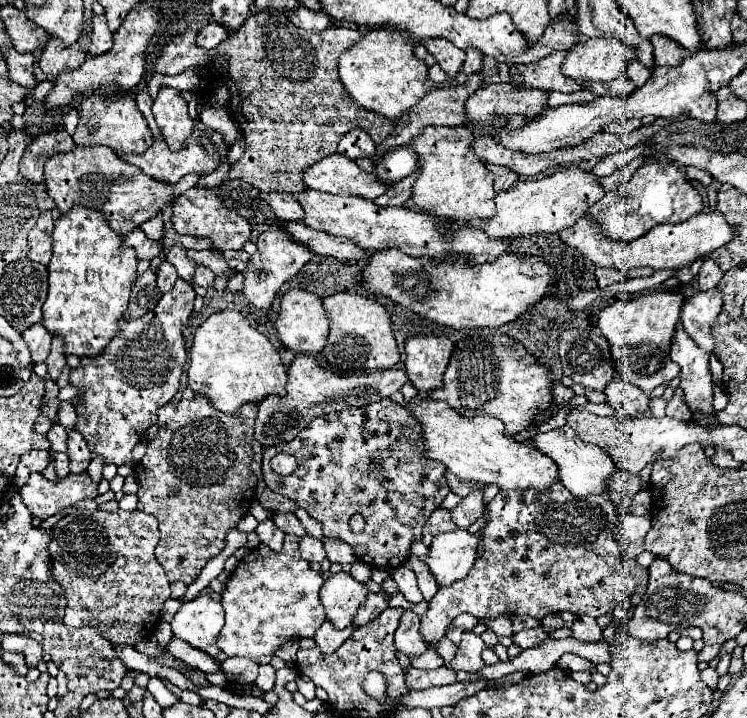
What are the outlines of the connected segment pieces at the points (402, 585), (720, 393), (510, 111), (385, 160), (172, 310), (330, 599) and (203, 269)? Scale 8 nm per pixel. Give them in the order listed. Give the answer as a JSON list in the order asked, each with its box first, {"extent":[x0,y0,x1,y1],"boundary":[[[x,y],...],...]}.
[{"extent":[391,566,423,604],"boundary":[[[399,566],[399,568],[393,568],[393,570],[391,570],[391,578],[397,582],[397,586],[399,586],[401,594],[407,598],[407,602],[411,602],[411,604],[423,602],[421,590],[419,590],[419,586],[417,586],[415,572],[411,572],[411,570],[405,568],[405,566]]]},{"extent":[713,386,729,412],"boundary":[[[718,386],[713,389],[713,397],[713,406],[717,412],[723,410],[729,402],[727,393]]]},{"extent":[465,84,547,122],"boundary":[[[489,84],[477,90],[465,104],[465,120],[491,122],[493,116],[525,114],[529,118],[543,114],[547,106],[547,90],[515,88],[511,84]]]},{"extent":[375,146,417,184],"boundary":[[[411,146],[387,150],[385,156],[377,160],[377,166],[375,166],[375,174],[389,184],[397,184],[399,180],[403,180],[415,170],[417,170],[417,154],[413,152]]]},{"extent":[69,280,195,464],"boundary":[[[177,280],[173,290],[163,294],[159,304],[149,310],[141,318],[131,318],[125,314],[119,320],[119,334],[105,346],[105,350],[97,356],[83,356],[79,368],[71,370],[69,380],[73,386],[81,388],[81,394],[71,400],[77,412],[75,430],[83,434],[87,440],[87,446],[93,454],[101,456],[105,464],[133,464],[131,460],[131,450],[135,444],[140,442],[141,434],[147,432],[151,424],[157,424],[157,410],[165,406],[179,390],[179,380],[183,374],[183,368],[187,364],[187,346],[181,334],[183,324],[187,322],[189,314],[193,312],[193,300],[195,300],[195,290],[189,282]]]},{"extent":[319,572,369,630],"boundary":[[[339,572],[339,574],[333,574],[331,578],[327,578],[319,592],[327,620],[337,630],[351,626],[353,616],[355,616],[357,608],[365,602],[367,592],[369,590],[361,582],[353,580],[345,572]]]},{"extent":[193,264,215,288],"boundary":[[[197,264],[195,274],[193,274],[193,284],[203,286],[203,288],[209,288],[209,286],[213,284],[213,280],[215,280],[215,274],[213,274],[213,272],[211,272],[207,266]]]}]

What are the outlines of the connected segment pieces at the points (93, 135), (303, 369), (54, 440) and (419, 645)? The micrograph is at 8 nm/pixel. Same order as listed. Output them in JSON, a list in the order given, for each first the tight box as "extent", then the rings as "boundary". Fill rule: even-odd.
[{"extent":[73,92,153,152],"boundary":[[[93,92],[81,98],[79,126],[73,134],[73,140],[77,146],[103,144],[103,146],[109,146],[113,150],[123,150],[123,152],[145,152],[153,142],[153,134],[131,94]]]},{"extent":[255,354,407,446],"boundary":[[[297,354],[291,366],[287,368],[287,388],[285,396],[267,396],[259,404],[259,414],[255,422],[255,440],[261,446],[275,446],[281,442],[291,442],[301,428],[309,426],[309,422],[321,414],[339,412],[351,406],[367,406],[381,398],[391,396],[401,390],[407,382],[405,370],[389,368],[377,372],[353,372],[353,374],[337,374],[333,372],[321,358],[311,354]]]},{"extent":[47,424,67,452],"boundary":[[[53,424],[47,432],[47,438],[51,442],[51,450],[53,452],[67,452],[67,434],[65,428],[59,424]]]},{"extent":[395,610,427,656],"boundary":[[[405,610],[399,620],[395,632],[395,648],[407,656],[417,656],[427,650],[427,642],[419,634],[419,616],[411,610]]]}]

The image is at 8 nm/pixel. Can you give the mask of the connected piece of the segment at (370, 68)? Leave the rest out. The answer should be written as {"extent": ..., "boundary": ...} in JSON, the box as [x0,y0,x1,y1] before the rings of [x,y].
{"extent":[339,26,429,120],"boundary":[[[389,26],[373,28],[363,38],[347,48],[339,58],[339,76],[351,98],[365,110],[383,114],[389,120],[399,120],[425,94],[429,66],[415,58],[413,40]]]}

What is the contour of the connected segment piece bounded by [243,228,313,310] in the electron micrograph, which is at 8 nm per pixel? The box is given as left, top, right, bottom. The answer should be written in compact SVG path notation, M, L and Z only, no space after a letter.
M283 228L273 230L273 232L263 232L257 240L257 248L259 250L251 256L251 262L249 262L247 270L243 272L243 276L245 276L243 294L251 304L255 304L261 310L267 310L271 306L275 294L283 286L283 282L291 280L305 266L305 262L313 256L313 252L309 248L305 248L303 244L297 244Z

